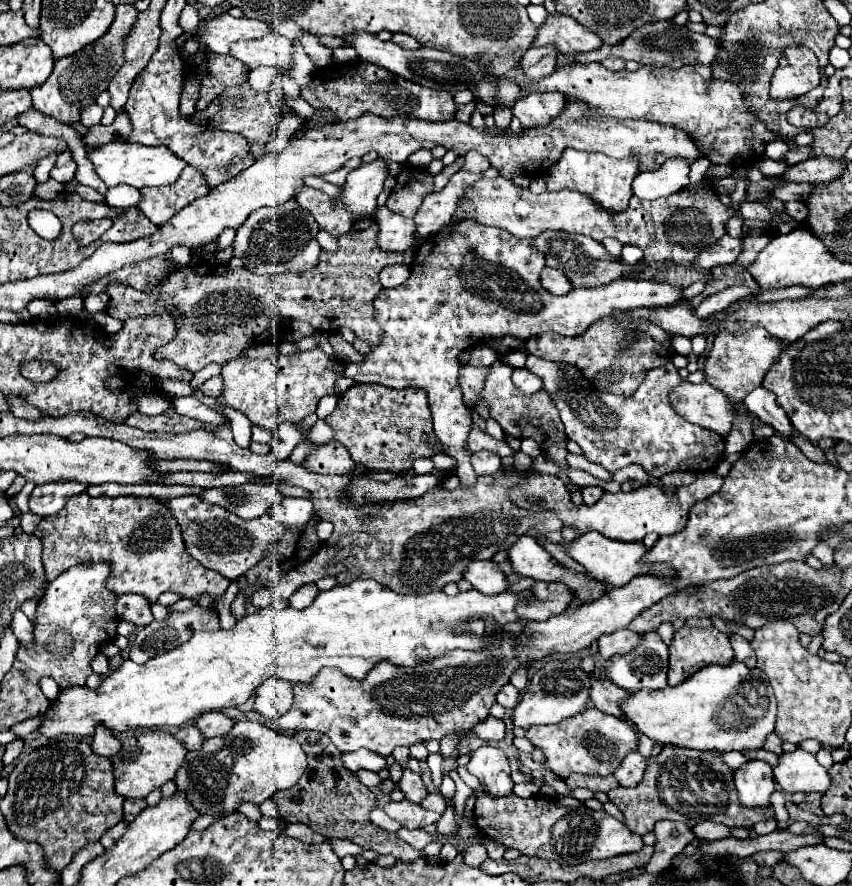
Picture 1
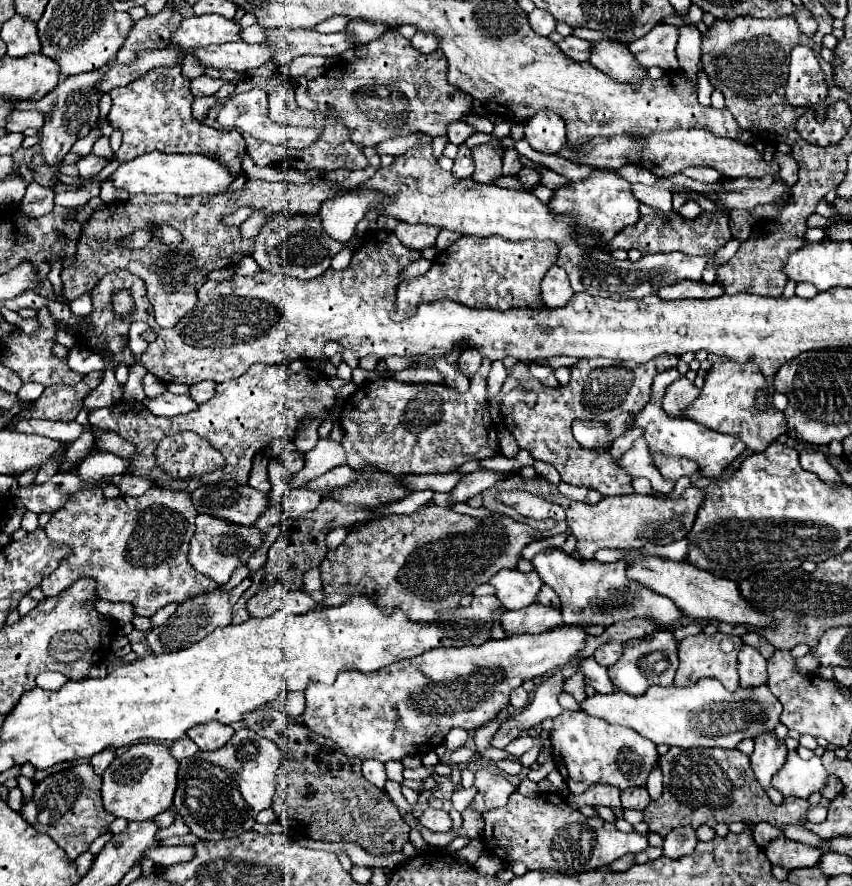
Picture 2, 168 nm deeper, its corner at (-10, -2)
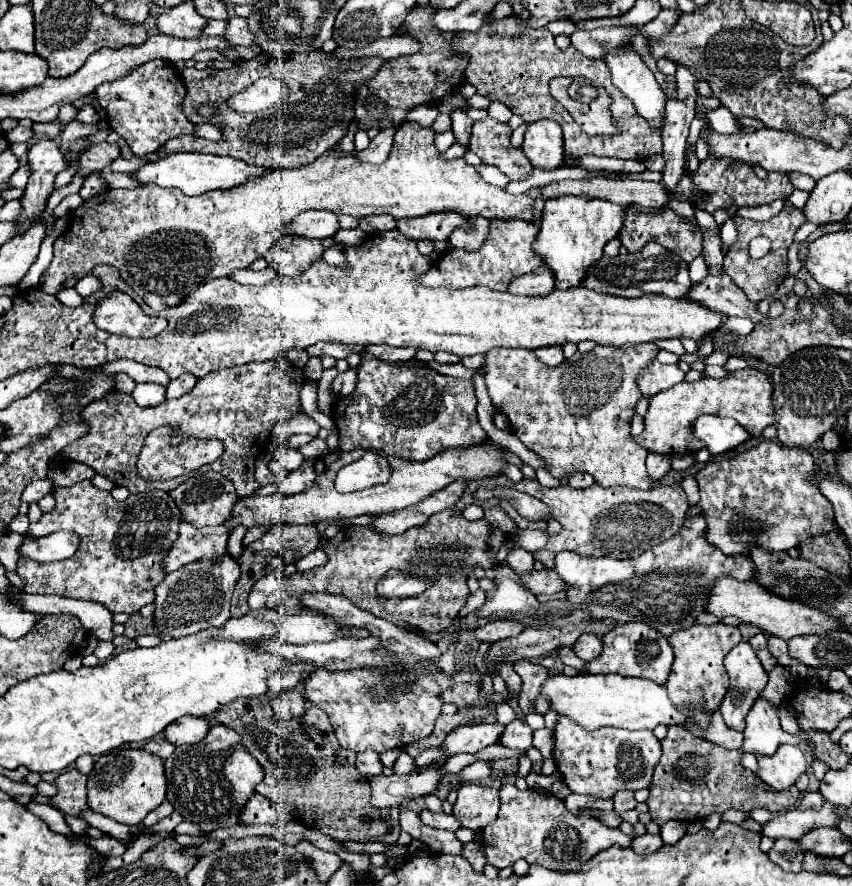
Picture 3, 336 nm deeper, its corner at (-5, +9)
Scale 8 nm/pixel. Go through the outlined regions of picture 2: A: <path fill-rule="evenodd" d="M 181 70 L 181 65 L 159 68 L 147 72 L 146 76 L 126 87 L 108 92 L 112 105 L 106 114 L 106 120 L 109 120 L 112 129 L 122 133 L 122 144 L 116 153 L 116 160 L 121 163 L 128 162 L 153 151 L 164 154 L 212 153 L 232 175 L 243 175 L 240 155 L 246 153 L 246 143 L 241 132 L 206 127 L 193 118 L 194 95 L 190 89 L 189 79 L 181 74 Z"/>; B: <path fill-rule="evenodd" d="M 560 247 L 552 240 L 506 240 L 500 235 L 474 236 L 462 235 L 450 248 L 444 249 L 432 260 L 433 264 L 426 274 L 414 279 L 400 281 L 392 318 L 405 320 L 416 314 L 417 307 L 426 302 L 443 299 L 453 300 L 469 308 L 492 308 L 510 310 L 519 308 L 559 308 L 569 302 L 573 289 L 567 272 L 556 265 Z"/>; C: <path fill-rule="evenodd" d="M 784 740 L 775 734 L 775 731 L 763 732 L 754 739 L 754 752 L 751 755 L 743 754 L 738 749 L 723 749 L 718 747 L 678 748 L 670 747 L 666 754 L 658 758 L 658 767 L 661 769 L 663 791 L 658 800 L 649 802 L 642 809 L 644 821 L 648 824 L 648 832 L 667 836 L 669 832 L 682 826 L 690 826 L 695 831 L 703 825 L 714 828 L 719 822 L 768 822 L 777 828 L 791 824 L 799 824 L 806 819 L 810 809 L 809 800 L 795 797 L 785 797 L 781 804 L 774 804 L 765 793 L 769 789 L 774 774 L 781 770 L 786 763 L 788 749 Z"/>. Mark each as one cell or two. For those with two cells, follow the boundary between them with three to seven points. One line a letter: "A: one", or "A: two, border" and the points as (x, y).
A: one
B: two, border (555, 265), (542, 277), (539, 294), (543, 304)
C: two, border (750, 755), (750, 766), (754, 778), (765, 790)

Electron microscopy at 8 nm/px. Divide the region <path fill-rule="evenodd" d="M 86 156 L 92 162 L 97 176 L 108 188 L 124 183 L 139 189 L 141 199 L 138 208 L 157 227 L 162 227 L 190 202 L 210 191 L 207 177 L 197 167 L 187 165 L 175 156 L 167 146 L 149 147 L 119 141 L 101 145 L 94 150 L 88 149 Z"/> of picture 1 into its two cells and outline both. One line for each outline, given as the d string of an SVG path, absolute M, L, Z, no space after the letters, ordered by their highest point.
M111 142L99 148L88 149L87 158L92 162L94 171L108 188L124 183L137 189L172 185L180 177L187 163L175 156L167 146L149 147L134 142Z
M187 165L172 185L139 189L141 199L138 208L150 222L162 227L190 202L209 191L207 177L197 167Z

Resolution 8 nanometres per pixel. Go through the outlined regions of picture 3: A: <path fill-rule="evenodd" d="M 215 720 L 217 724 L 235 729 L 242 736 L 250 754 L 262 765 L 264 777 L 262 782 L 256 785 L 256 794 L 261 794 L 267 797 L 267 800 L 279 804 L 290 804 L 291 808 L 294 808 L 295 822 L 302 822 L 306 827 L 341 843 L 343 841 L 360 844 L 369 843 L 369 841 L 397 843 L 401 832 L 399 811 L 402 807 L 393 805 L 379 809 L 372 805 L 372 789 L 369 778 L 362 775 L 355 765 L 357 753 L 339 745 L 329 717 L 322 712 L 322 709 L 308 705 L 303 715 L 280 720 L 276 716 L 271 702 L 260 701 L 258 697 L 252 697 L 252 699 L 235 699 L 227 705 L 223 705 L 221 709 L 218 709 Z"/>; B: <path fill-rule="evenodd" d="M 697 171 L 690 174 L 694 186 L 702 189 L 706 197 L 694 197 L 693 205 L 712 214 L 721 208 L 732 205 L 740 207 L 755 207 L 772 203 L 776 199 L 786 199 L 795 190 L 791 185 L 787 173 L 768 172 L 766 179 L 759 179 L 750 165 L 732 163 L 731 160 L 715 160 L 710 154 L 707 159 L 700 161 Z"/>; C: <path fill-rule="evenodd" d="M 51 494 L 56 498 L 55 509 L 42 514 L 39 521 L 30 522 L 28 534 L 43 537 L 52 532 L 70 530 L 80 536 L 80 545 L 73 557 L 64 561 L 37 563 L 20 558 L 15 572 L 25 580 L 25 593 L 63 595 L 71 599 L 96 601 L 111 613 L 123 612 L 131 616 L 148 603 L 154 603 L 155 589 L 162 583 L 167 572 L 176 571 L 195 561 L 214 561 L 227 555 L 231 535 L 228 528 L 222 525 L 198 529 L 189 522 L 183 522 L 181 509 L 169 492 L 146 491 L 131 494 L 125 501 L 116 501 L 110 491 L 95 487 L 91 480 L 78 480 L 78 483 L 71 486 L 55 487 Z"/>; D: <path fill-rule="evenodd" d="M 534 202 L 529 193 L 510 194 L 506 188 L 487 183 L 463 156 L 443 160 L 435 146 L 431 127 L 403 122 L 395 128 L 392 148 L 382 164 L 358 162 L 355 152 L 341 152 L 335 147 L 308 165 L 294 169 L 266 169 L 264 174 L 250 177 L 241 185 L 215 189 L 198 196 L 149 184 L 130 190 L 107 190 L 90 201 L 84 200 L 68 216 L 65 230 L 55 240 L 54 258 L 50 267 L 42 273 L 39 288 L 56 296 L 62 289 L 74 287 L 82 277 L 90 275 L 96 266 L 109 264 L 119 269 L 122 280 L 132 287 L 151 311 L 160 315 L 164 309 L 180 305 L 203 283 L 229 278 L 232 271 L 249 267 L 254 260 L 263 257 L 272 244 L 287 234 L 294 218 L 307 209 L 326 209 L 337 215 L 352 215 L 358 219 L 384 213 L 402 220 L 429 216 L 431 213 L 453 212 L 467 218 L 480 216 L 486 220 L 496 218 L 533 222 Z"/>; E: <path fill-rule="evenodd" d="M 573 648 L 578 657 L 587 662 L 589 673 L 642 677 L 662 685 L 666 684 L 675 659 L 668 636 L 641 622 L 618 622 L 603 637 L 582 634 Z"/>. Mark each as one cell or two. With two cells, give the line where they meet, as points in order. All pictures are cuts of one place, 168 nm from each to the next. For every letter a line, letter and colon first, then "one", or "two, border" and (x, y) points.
A: one
B: one
C: two, border (182, 521), (178, 525), (178, 536), (169, 548), (162, 563), (166, 572)
D: one
E: two, border (601, 637), (603, 646), (600, 655), (587, 662)

